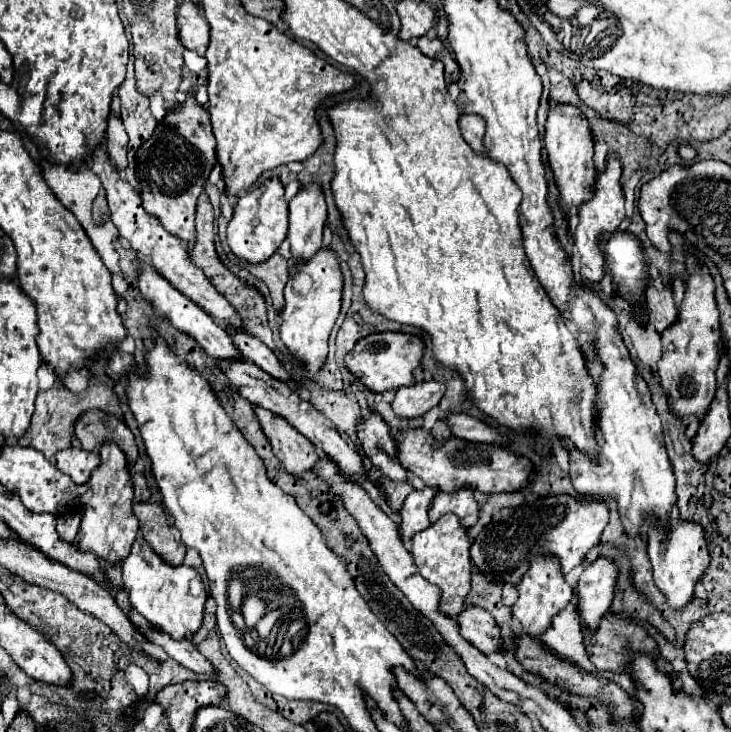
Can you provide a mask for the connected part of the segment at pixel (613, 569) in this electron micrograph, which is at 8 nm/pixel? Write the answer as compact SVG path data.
M600 556L586 564L578 582L578 608L586 626L596 628L602 614L614 600L614 582L618 580L618 566L614 560Z

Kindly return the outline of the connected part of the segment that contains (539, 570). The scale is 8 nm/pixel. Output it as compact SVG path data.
M542 556L536 558L528 572L522 576L522 582L518 582L518 600L512 608L512 614L518 616L518 622L522 626L522 630L528 636L540 636L546 632L546 628L552 624L552 618L570 602L572 598L572 588L564 582L564 574L558 566L558 558L550 558L550 556Z

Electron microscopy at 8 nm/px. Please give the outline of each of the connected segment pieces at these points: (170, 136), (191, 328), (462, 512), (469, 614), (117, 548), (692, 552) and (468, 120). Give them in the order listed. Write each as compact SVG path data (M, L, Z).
M188 94L186 102L178 104L166 116L166 120L158 124L152 138L146 140L136 152L136 172L142 188L144 208L154 214L170 234L184 240L188 244L188 250L192 250L196 244L196 200L208 182L210 170L216 164L216 138L208 124L200 124L202 118L208 118L208 114L196 102L194 94Z
M142 262L142 264L140 264L140 270L142 270L142 272L140 272L140 278L138 278L138 286L140 286L142 296L144 296L160 314L168 316L170 322L172 322L178 330L182 330L182 332L190 334L192 338L196 338L198 344L200 344L210 356L214 356L216 360L240 360L240 358L242 358L240 352L238 352L238 348L234 346L230 334L226 332L226 328L222 328L220 324L216 324L202 308L198 308L194 302L190 302L190 298L186 298L184 294L180 294L176 288L172 288L170 282L166 282L166 278L162 278L162 276L156 272L156 268L152 268L152 266L148 266L148 264Z
M464 488L464 490L454 490L454 494L446 494L446 492L438 492L434 496L434 502L432 502L432 508L430 508L430 520L436 522L438 518L442 518L444 514L448 512L454 512L460 522L470 528L476 524L478 520L478 502L474 498L474 490L470 488Z
M468 606L460 616L460 634L474 644L482 654L490 656L500 652L502 642L500 642L500 626L494 622L494 618L478 608L478 606Z
M104 442L100 446L100 458L102 458L100 466L94 470L94 474L88 480L92 488L92 496L84 506L84 518L80 524L84 536L78 548L90 550L98 558L116 564L130 554L130 546L138 534L138 518L134 516L130 504L130 496L134 500L134 484L128 472L128 458L114 442Z
M678 520L676 526L670 524L670 534L662 534L658 526L650 526L648 528L648 556L654 568L654 582L664 592L668 604L672 608L686 606L694 596L696 582L702 580L706 566L710 562L708 544L706 544L702 526L698 526L696 522Z
M464 114L460 118L460 130L462 130L462 138L468 142L468 146L474 150L474 152L480 152L484 154L484 130L486 130L486 124L480 116L474 116L474 114Z

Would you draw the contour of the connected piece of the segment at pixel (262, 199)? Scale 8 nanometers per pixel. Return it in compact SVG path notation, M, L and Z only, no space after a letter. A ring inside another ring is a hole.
M278 176L266 178L258 188L250 188L238 198L234 216L228 222L228 244L232 252L248 262L268 260L286 238L288 204L284 198L284 186Z

